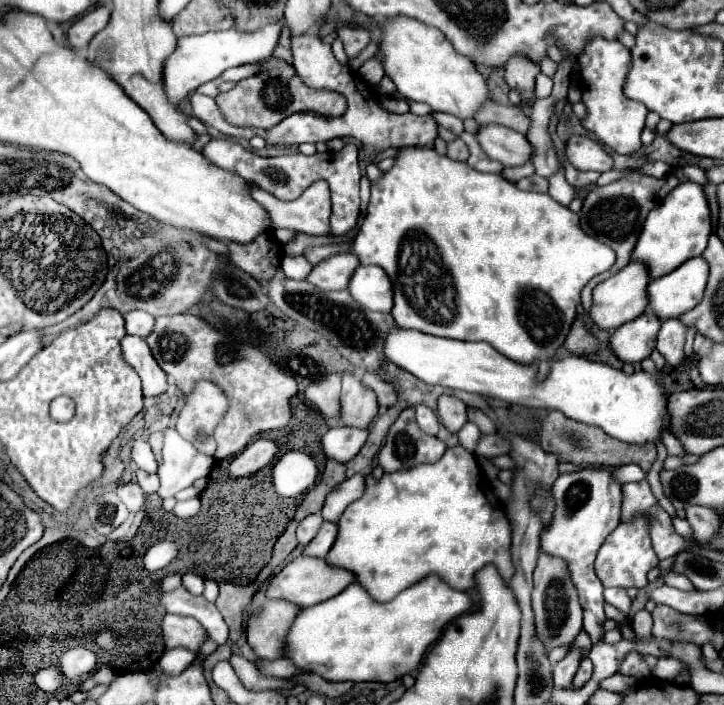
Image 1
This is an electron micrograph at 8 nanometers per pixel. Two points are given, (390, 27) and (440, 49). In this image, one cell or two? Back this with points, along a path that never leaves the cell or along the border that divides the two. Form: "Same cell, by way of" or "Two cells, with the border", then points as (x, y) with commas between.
Same cell, by way of (418, 34)

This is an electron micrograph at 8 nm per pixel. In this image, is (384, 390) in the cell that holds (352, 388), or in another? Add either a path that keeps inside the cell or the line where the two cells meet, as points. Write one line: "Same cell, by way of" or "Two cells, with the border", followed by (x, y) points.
Two cells, with the border (360, 374), (361, 382), (368, 389), (371, 389), (376, 394), (376, 397), (378, 398), (380, 404), (381, 412)

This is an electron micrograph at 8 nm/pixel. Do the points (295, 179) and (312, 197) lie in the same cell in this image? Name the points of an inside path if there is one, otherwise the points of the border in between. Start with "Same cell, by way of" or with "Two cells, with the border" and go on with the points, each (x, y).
Two cells, with the border (273, 195), (282, 201), (293, 201), (306, 190), (306, 187), (311, 186), (317, 180), (324, 180), (329, 185), (330, 190), (332, 206), (330, 219)

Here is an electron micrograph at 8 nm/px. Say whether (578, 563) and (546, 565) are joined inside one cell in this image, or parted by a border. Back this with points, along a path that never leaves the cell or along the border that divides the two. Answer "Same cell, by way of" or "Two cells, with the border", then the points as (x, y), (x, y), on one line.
Two cells, with the border (541, 550), (545, 554), (550, 554), (567, 561), (568, 569), (578, 590), (578, 597), (583, 607), (582, 629)

